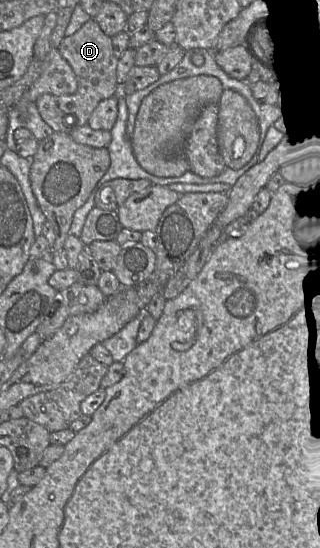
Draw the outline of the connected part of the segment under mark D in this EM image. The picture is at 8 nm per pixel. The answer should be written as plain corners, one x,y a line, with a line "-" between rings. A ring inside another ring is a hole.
91,18
74,34
65,36
57,47
61,56
75,73
78,88
74,94
56,96
43,94
35,104
42,119
54,132
69,133
77,127
86,126
97,105
117,92
118,59
113,52
111,37
107,36
98,23

